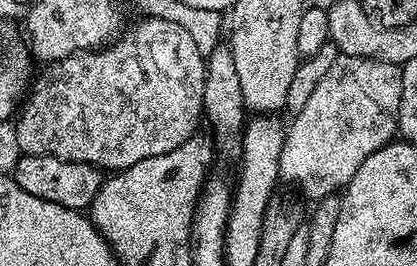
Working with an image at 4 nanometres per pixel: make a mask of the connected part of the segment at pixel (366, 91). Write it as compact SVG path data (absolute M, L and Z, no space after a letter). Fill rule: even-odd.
M339 56L335 64L327 68L327 76L319 80L315 92L311 92L311 100L307 100L301 111L291 118L295 133L325 134L325 138L286 137L281 154L281 178L301 182L300 193L306 199L320 200L327 191L344 191L355 172L361 170L363 160L394 141L398 133L400 99L401 72L398 67L377 58ZM300 158L305 158L301 166L297 163ZM324 178L326 187L321 183Z

